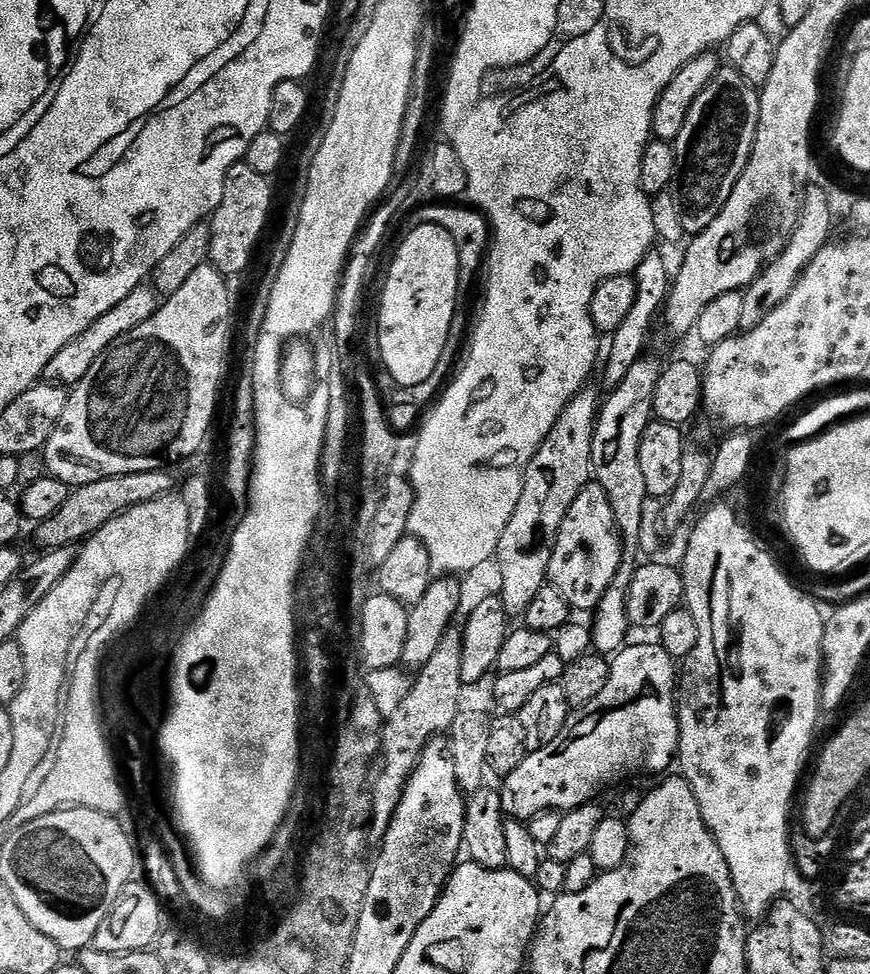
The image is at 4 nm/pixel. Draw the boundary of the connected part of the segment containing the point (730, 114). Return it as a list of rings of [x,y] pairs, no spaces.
[[[721,67],[716,76],[698,94],[690,114],[674,142],[676,179],[674,195],[682,230],[689,237],[705,232],[722,214],[734,186],[746,170],[760,121],[760,92],[735,67]]]

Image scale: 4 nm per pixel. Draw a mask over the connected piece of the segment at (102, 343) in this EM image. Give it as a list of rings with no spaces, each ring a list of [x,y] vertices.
[[[141,286],[135,288],[130,294],[126,294],[126,298],[122,298],[122,302],[118,302],[118,306],[114,306],[114,310],[102,314],[98,318],[98,322],[94,322],[69,344],[62,346],[62,350],[58,350],[58,354],[54,354],[54,358],[50,358],[44,376],[57,384],[74,386],[79,380],[86,378],[90,366],[94,366],[94,362],[114,341],[122,338],[130,330],[134,330],[134,326],[140,326],[142,322],[146,322],[146,318],[154,315],[161,303],[162,297],[155,287]]]

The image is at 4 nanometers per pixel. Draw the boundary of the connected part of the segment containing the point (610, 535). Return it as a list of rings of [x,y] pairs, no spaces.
[[[595,482],[586,485],[582,494],[574,498],[574,506],[570,506],[558,530],[556,545],[548,563],[548,580],[551,587],[557,588],[562,598],[566,598],[568,605],[577,613],[591,613],[600,604],[602,594],[606,594],[606,590],[612,584],[616,571],[620,568],[620,562],[625,556],[626,549],[621,541],[618,526],[614,522],[614,510],[610,510],[610,498],[606,498],[606,490],[602,490],[602,486]]]

